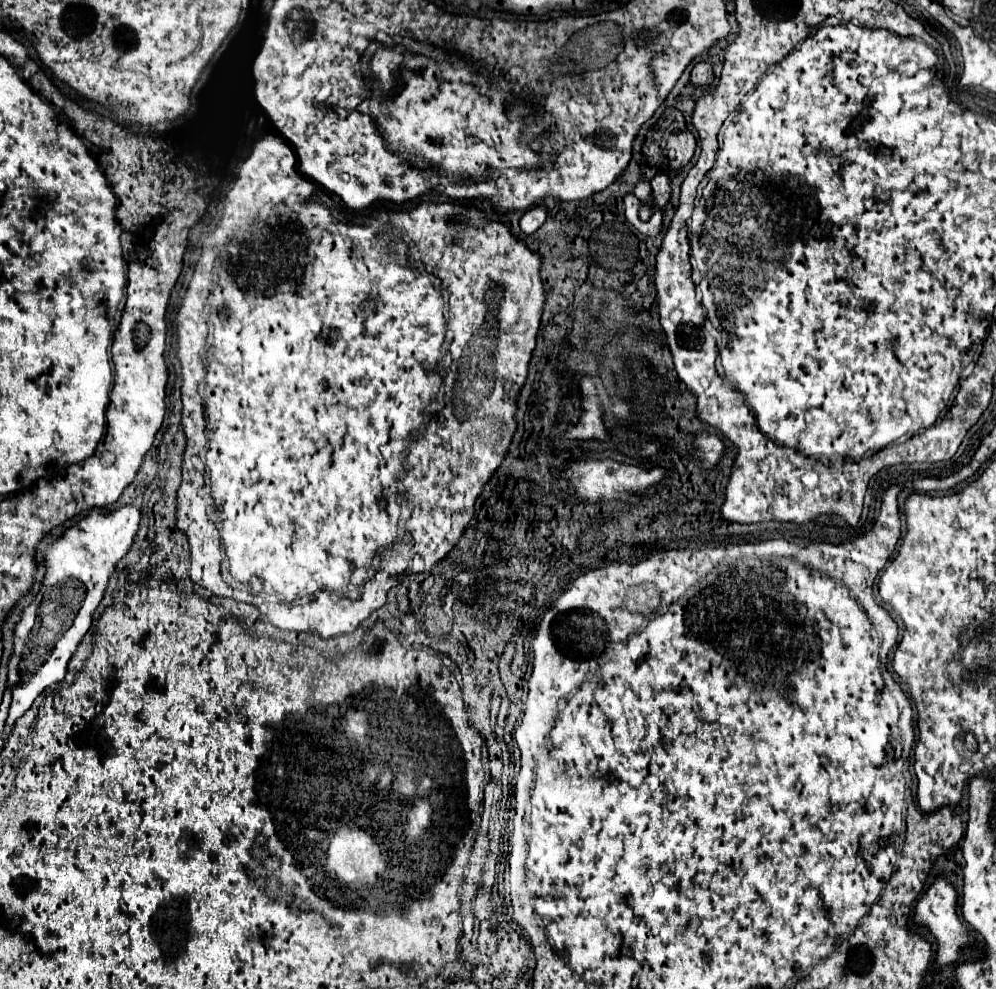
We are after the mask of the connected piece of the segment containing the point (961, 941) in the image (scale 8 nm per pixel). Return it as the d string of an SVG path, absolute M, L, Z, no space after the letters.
M938 877L934 881L934 885L924 893L924 897L918 901L916 905L916 915L914 915L914 921L918 925L926 925L932 935L938 939L938 953L936 953L936 961L940 965L948 965L948 963L954 963L958 959L958 949L964 947L964 945L972 945L974 943L974 937L966 931L966 927L960 923L958 915L956 915L956 891L954 887L944 879L944 877Z

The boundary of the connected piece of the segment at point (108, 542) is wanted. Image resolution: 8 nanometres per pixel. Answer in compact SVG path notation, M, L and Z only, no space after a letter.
M124 505L112 513L92 513L78 525L70 527L60 539L44 551L46 579L42 585L42 603L22 611L22 619L14 631L14 655L8 663L8 687L12 687L12 705L6 719L4 739L8 739L14 721L30 709L34 699L50 685L64 679L68 661L78 643L92 627L92 613L100 605L116 563L132 549L134 537L142 521L142 505Z

